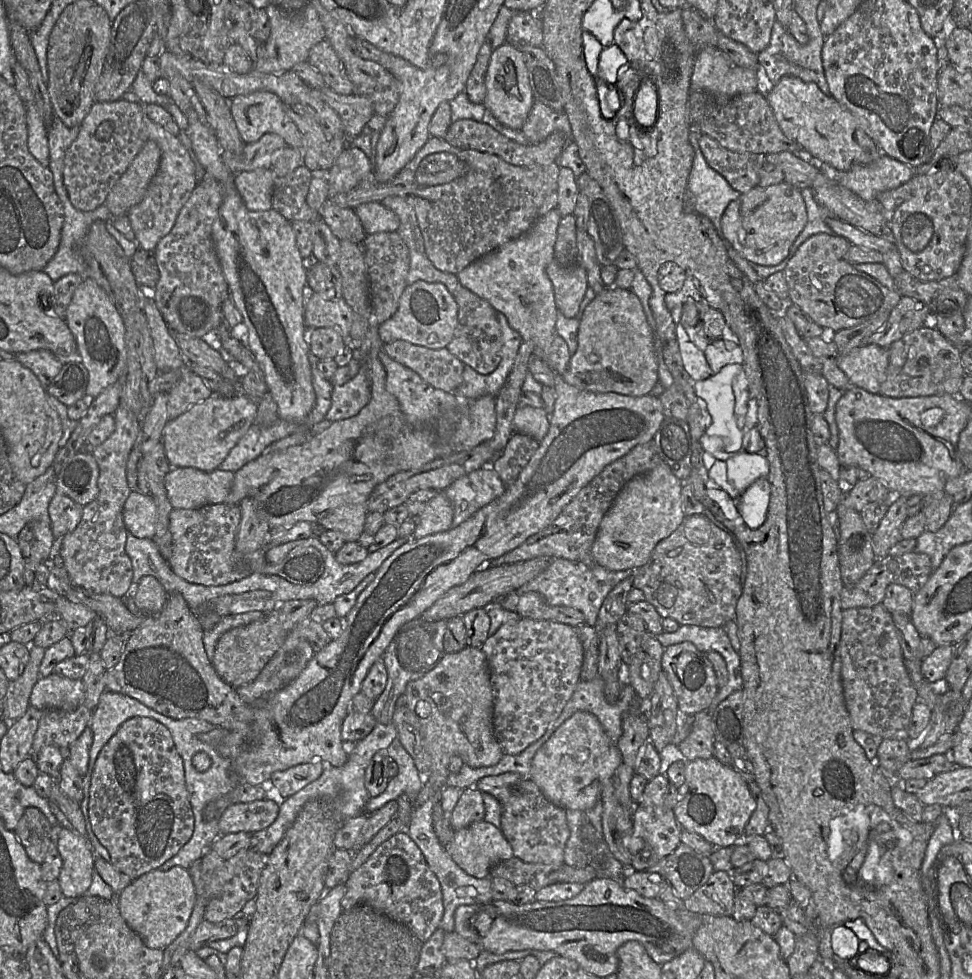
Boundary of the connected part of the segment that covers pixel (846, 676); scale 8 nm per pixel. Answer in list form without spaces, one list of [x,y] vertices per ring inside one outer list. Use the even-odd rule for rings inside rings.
[[[878,604],[842,611],[841,677],[853,729],[889,739],[907,739],[918,694],[905,665],[892,614]]]

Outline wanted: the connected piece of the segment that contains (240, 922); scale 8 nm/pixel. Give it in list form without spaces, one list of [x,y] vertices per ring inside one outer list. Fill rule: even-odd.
[[[232,918],[218,923],[211,923],[204,919],[191,937],[189,950],[196,952],[210,942],[231,938],[243,928],[249,927],[249,923],[250,918]]]

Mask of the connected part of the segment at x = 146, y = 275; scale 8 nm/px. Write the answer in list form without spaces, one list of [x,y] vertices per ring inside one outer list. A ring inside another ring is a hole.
[[[139,246],[130,258],[130,266],[136,283],[141,289],[142,298],[154,299],[154,289],[159,280],[159,270],[154,252]]]

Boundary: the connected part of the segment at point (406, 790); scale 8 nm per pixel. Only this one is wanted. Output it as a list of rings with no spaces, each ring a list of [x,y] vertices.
[[[395,738],[387,748],[389,757],[397,762],[398,773],[390,778],[383,793],[370,797],[365,805],[365,813],[371,814],[381,809],[386,803],[397,800],[403,794],[415,797],[423,787],[425,778],[418,771],[413,758],[406,751],[398,738]]]

